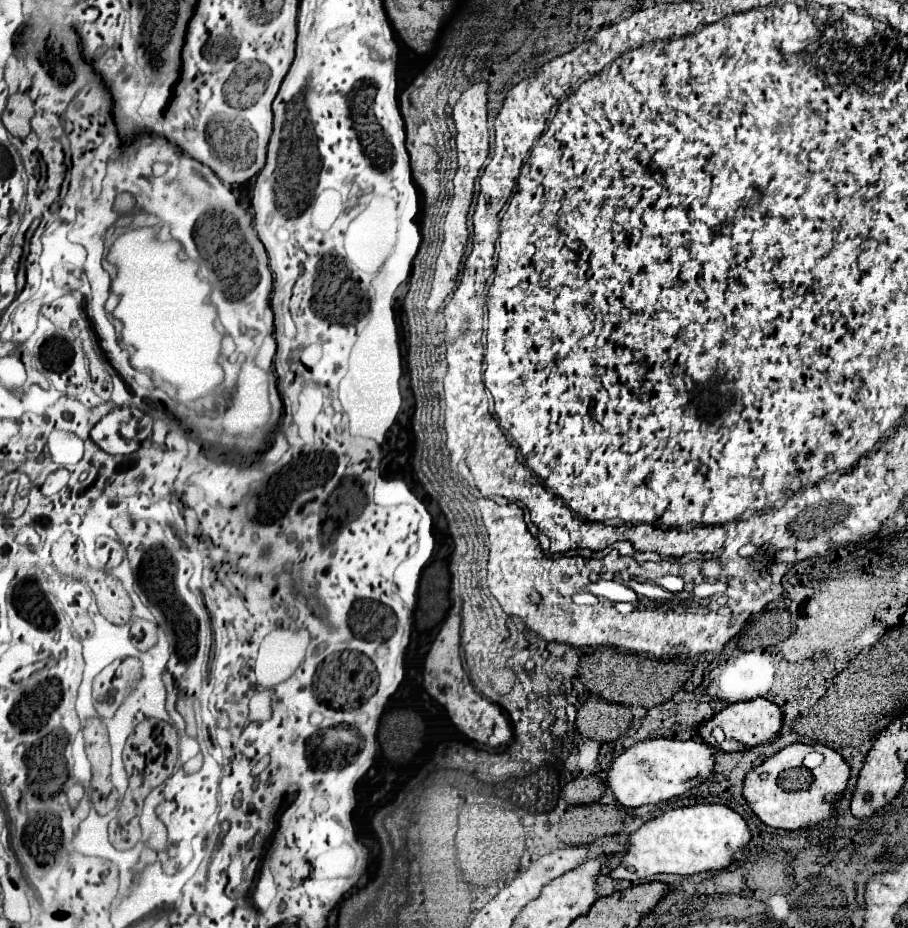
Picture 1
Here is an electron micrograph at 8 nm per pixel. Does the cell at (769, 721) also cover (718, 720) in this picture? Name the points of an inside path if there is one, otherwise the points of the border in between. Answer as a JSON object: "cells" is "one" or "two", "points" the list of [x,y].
{"cells":"one","points":[[744,714]]}

